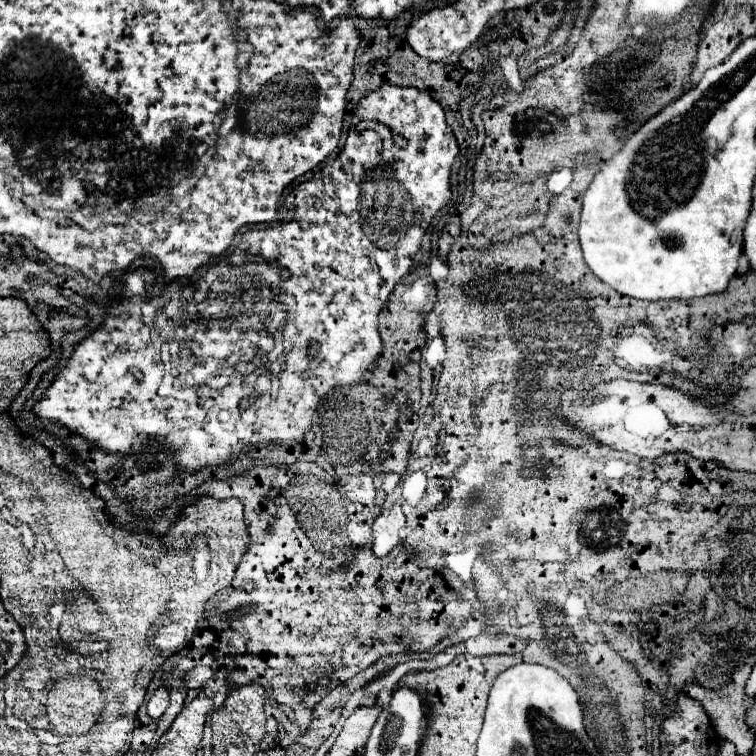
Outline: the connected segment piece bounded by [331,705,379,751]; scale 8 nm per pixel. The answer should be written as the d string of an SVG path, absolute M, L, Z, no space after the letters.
M377 705L369 707L369 709L363 709L363 711L355 711L347 719L347 725L341 731L341 737L335 741L335 745L331 749L333 751L335 749L363 749L377 717L379 717L379 707Z

